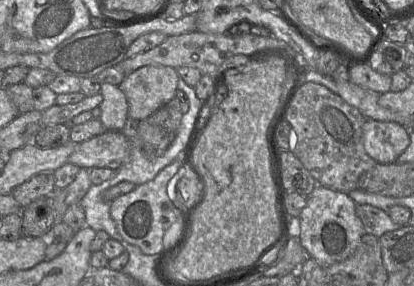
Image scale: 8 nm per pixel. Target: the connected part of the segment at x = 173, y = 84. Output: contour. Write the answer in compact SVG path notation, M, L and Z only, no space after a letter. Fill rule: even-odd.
M147 65L127 74L119 85L126 96L128 116L144 120L175 97L179 75L175 68Z

